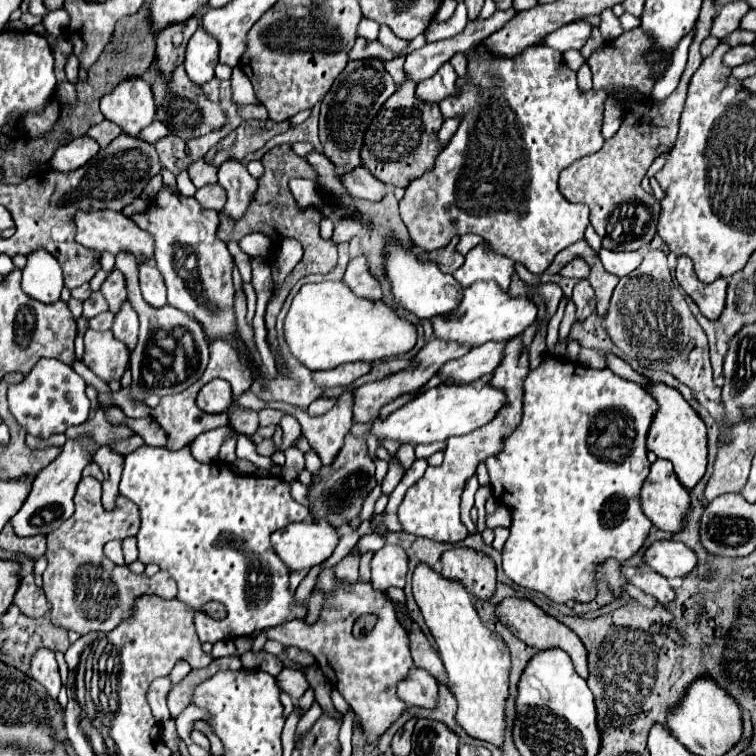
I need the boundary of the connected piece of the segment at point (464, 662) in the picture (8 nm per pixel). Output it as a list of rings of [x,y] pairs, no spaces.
[[[420,564],[412,580],[414,600],[424,616],[430,634],[436,640],[436,648],[444,668],[448,672],[450,690],[458,700],[456,722],[462,730],[476,740],[488,742],[496,748],[504,746],[506,732],[506,700],[508,700],[508,676],[510,676],[510,652],[504,640],[488,630],[474,604],[472,596],[456,580],[446,580],[430,566]]]

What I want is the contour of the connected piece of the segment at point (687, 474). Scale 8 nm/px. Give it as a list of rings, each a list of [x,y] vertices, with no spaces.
[[[650,384],[648,392],[660,404],[660,410],[654,416],[654,422],[650,426],[648,450],[654,452],[658,458],[670,460],[674,464],[674,472],[676,472],[676,478],[680,480],[680,484],[684,484],[686,490],[692,490],[700,482],[700,478],[706,474],[706,466],[708,466],[706,426],[678,390],[674,390],[666,384]]]

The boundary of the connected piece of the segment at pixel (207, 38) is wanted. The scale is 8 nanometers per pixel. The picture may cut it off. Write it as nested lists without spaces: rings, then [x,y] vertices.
[[[198,26],[186,48],[184,68],[188,72],[188,78],[194,84],[204,84],[214,78],[216,64],[218,64],[218,40]]]

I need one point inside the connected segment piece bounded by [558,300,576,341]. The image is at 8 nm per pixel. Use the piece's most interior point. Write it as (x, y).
(569, 318)

